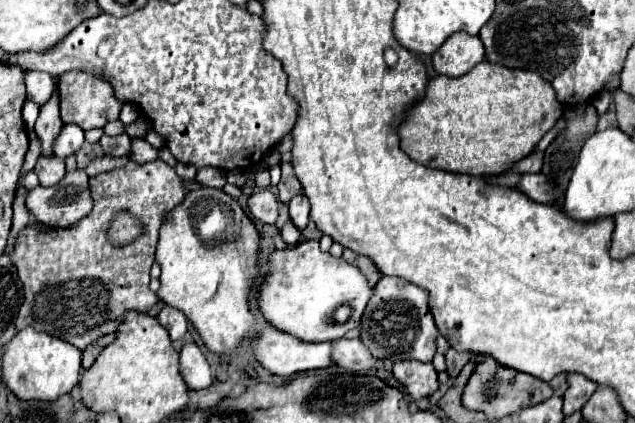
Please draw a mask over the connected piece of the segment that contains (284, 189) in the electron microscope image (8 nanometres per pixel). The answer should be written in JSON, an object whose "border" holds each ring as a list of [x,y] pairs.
{"border":[[[281,164],[281,168],[283,168],[283,176],[281,176],[281,182],[279,182],[279,200],[283,204],[289,204],[291,198],[301,192],[301,184],[299,184],[291,164]]]}

